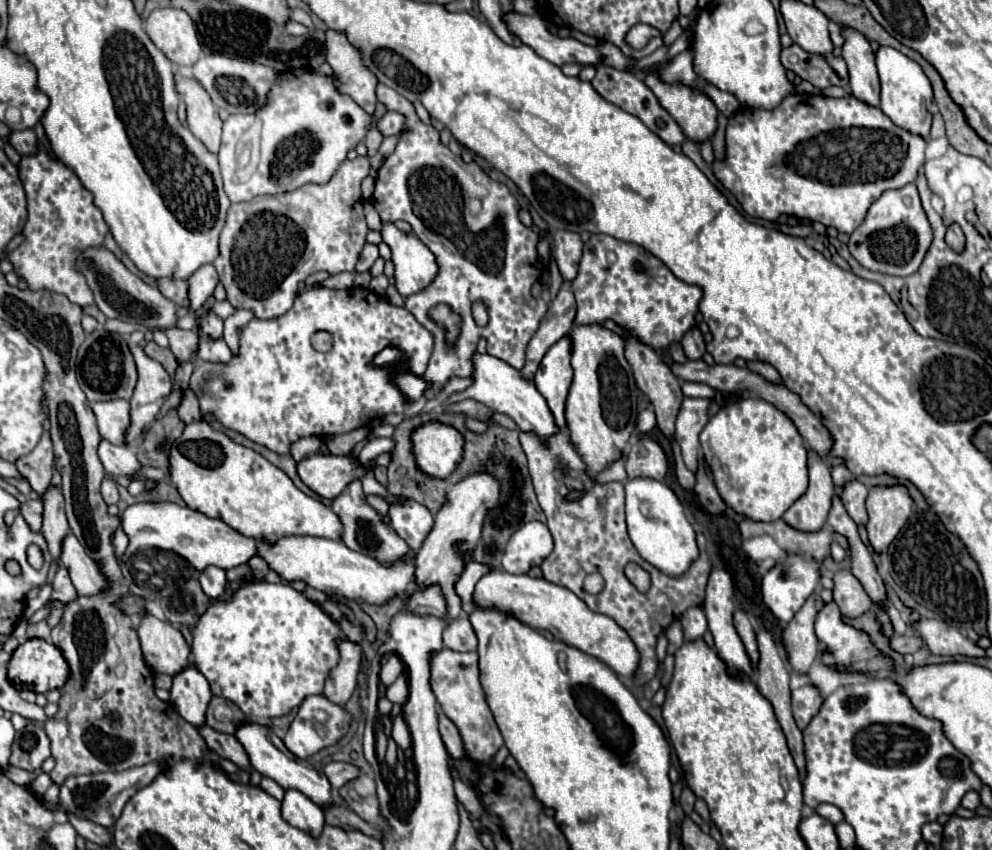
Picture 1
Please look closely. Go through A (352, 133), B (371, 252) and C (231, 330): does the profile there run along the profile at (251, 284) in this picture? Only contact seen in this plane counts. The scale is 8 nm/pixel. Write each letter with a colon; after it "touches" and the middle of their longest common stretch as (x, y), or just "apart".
A: touches (294, 190)
B: touches (359, 257)
C: touches (246, 309)

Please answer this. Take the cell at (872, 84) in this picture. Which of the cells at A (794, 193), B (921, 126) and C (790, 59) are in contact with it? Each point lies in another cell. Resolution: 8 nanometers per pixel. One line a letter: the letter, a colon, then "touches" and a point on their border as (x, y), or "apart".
A: touches (863, 102)
B: touches (878, 77)
C: touches (847, 70)

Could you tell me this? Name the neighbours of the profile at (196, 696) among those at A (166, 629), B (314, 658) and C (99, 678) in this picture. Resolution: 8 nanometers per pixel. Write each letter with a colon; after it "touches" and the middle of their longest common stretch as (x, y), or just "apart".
A: touches (182, 670)
B: touches (204, 677)
C: touches (181, 717)

